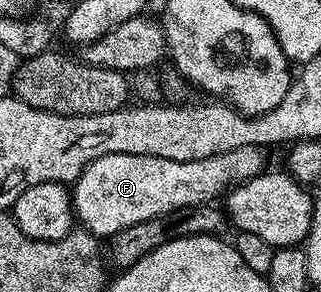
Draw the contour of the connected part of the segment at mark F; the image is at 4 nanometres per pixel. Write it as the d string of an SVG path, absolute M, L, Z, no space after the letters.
M245 146L234 148L232 152L224 152L216 156L208 156L204 160L164 160L160 156L136 156L135 154L109 154L92 160L72 183L74 199L74 217L77 225L87 234L93 234L99 240L109 239L111 234L124 228L132 228L132 224L140 224L140 220L152 220L152 216L164 216L168 212L176 212L180 208L204 206L221 199L235 184L252 180L263 173L266 162L263 147Z

